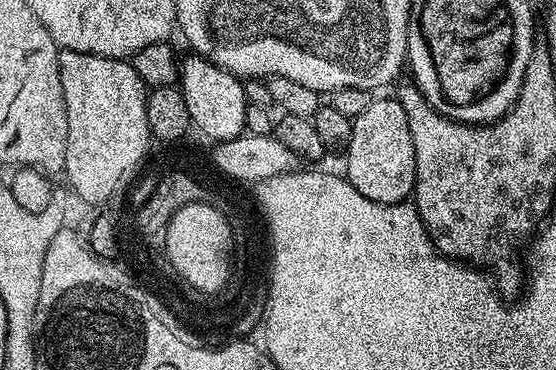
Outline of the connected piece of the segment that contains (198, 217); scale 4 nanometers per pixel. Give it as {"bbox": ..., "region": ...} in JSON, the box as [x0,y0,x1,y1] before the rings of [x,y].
{"bbox":[165,204,233,288],"region":[[[189,204],[176,214],[172,214],[172,222],[168,222],[168,234],[166,235],[165,254],[169,261],[169,267],[182,272],[183,278],[195,280],[198,288],[212,288],[212,280],[222,278],[222,248],[226,248],[226,242],[233,238],[227,213],[221,212],[221,207],[212,204]]]}

